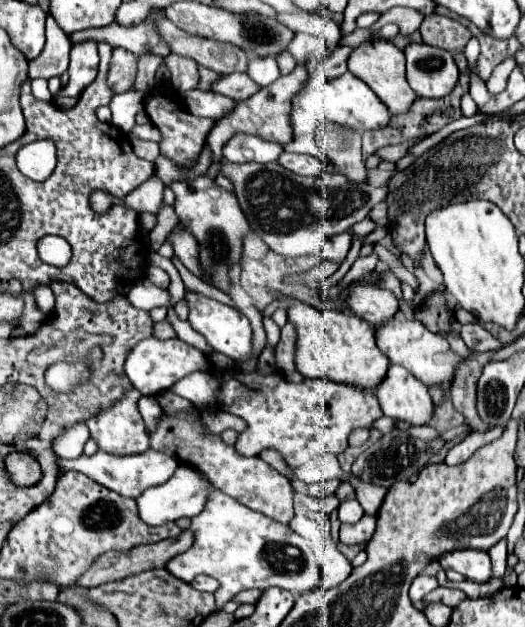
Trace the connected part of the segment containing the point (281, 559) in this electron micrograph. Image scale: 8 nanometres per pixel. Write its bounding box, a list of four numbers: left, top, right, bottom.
[166,489,322,609]

